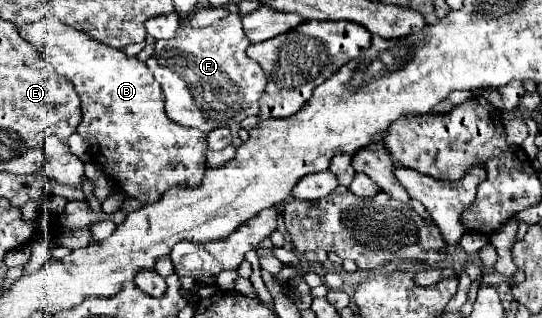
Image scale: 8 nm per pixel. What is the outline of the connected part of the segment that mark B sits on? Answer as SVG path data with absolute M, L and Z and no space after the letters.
M55 17L23 25L19 33L59 75L73 81L83 111L77 131L89 141L95 167L107 173L117 189L129 193L133 199L151 203L161 191L179 185L179 181L191 181L191 187L201 183L201 175L205 175L207 137L197 129L179 127L167 119L161 85L155 83L145 63L81 35Z

